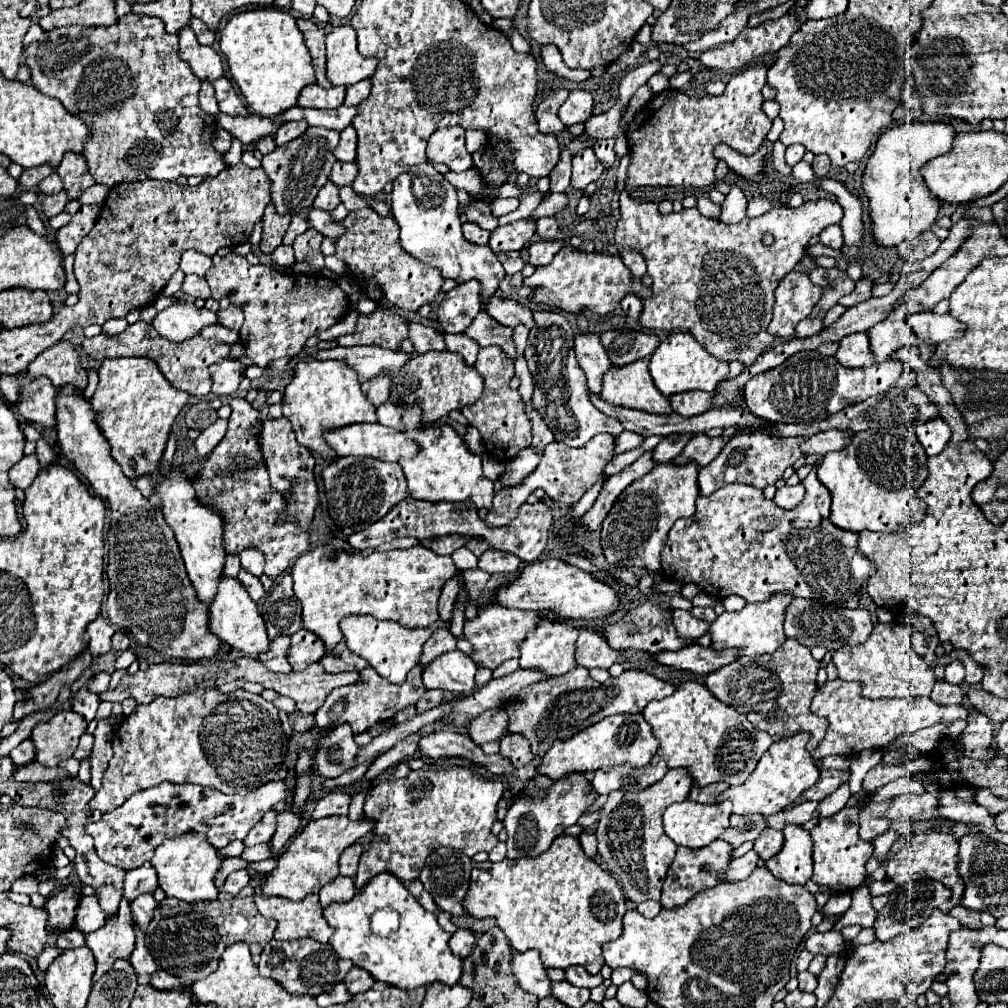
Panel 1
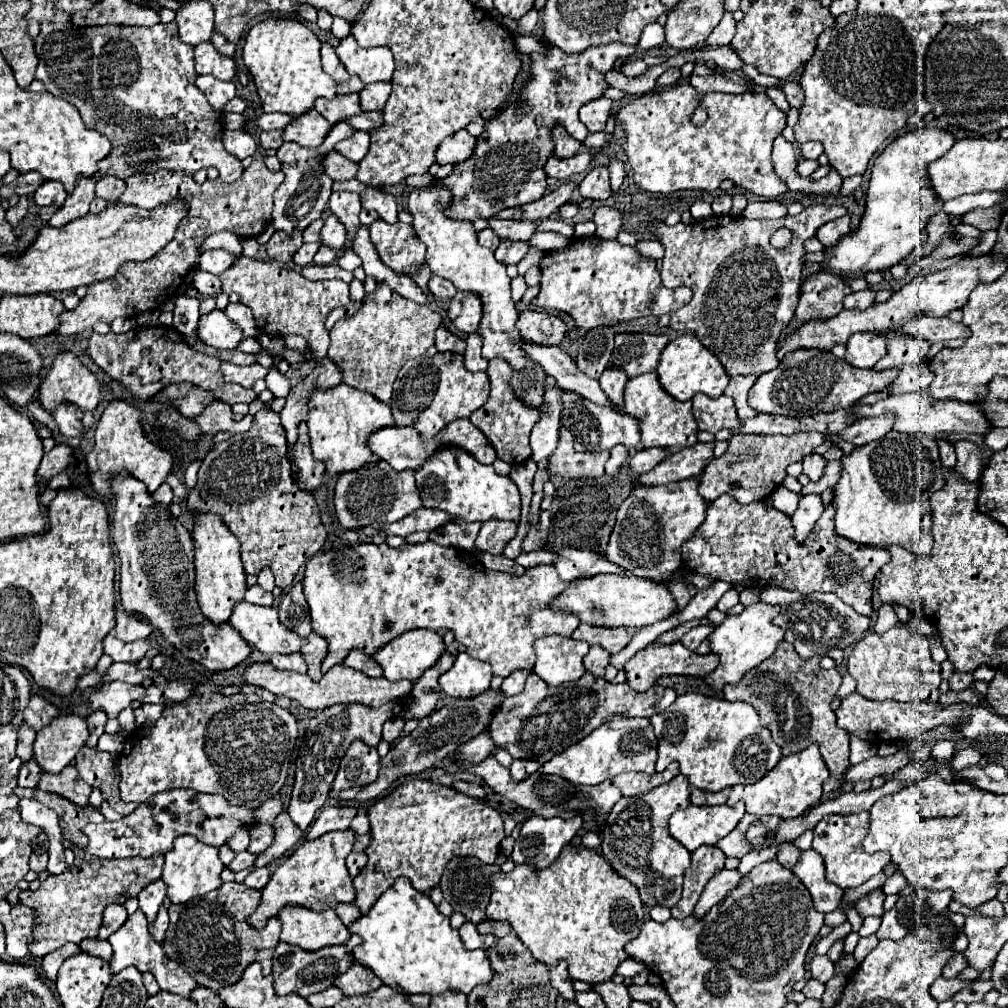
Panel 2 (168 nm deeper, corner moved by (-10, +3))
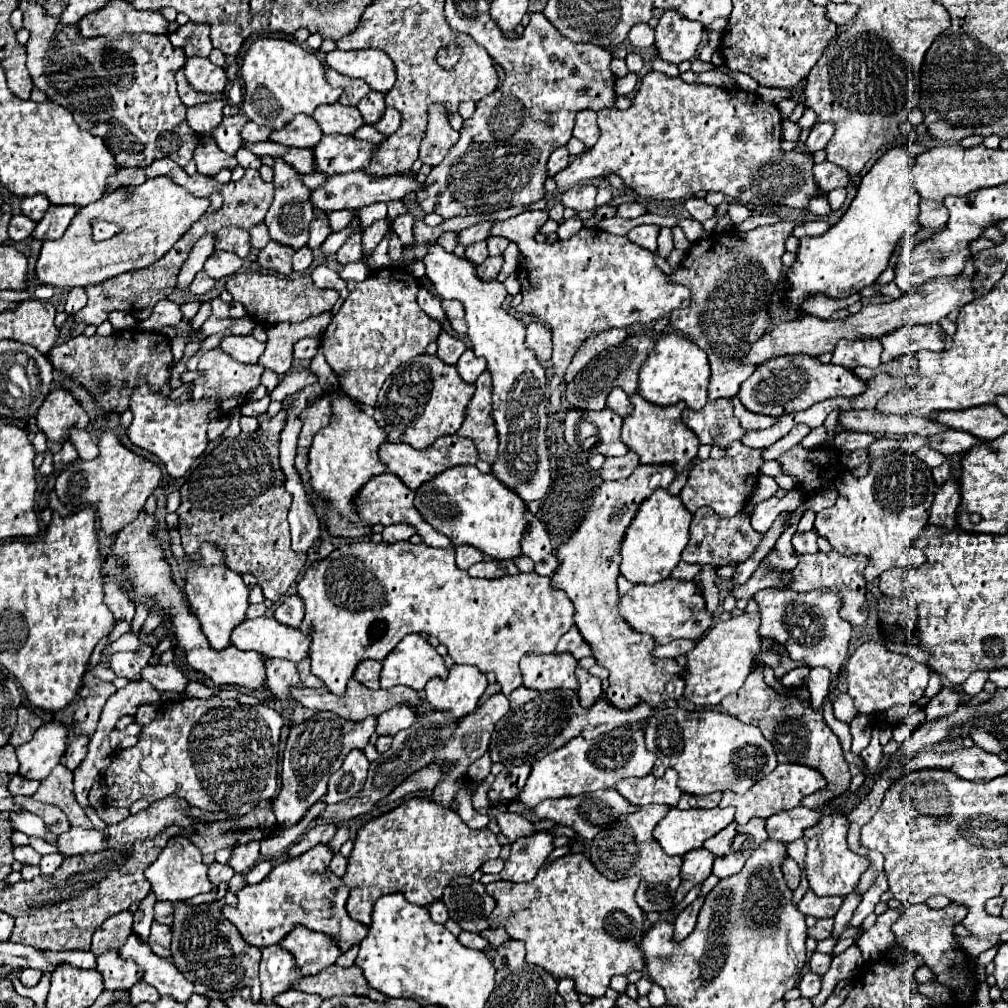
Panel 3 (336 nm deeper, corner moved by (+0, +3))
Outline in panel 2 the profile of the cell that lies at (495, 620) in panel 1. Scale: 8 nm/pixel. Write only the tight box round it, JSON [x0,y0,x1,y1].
[304,541,580,677]

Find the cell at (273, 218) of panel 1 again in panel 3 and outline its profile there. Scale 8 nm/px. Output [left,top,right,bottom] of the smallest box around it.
[258,241,294,275]

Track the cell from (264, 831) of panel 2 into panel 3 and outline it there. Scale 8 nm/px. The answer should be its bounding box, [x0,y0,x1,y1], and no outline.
[228,841,260,873]

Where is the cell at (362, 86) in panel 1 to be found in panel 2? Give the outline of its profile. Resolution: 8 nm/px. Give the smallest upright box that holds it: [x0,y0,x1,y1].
[360,83,392,111]

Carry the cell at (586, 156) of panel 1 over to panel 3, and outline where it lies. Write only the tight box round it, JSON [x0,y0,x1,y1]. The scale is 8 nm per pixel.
[562,185,596,211]

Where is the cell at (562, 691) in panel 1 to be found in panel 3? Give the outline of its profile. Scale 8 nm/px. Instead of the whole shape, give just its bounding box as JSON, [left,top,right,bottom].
[490,685,664,765]

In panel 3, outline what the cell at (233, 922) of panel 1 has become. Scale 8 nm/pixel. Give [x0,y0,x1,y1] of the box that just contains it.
[172,891,260,1001]

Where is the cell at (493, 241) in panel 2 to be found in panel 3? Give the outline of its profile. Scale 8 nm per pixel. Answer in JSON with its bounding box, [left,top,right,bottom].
[466,241,488,265]

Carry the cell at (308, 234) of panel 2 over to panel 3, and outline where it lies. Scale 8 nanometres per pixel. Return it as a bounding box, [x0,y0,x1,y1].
[308,217,330,249]

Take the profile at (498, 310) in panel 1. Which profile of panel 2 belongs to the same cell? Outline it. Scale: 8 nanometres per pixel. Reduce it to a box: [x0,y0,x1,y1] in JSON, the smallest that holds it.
[518,311,566,345]

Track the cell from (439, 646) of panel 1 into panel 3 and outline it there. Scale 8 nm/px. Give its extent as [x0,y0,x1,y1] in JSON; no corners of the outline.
[376,703,416,735]

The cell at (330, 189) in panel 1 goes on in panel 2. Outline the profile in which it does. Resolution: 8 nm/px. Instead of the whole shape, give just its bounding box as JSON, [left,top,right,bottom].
[330,191,362,249]

